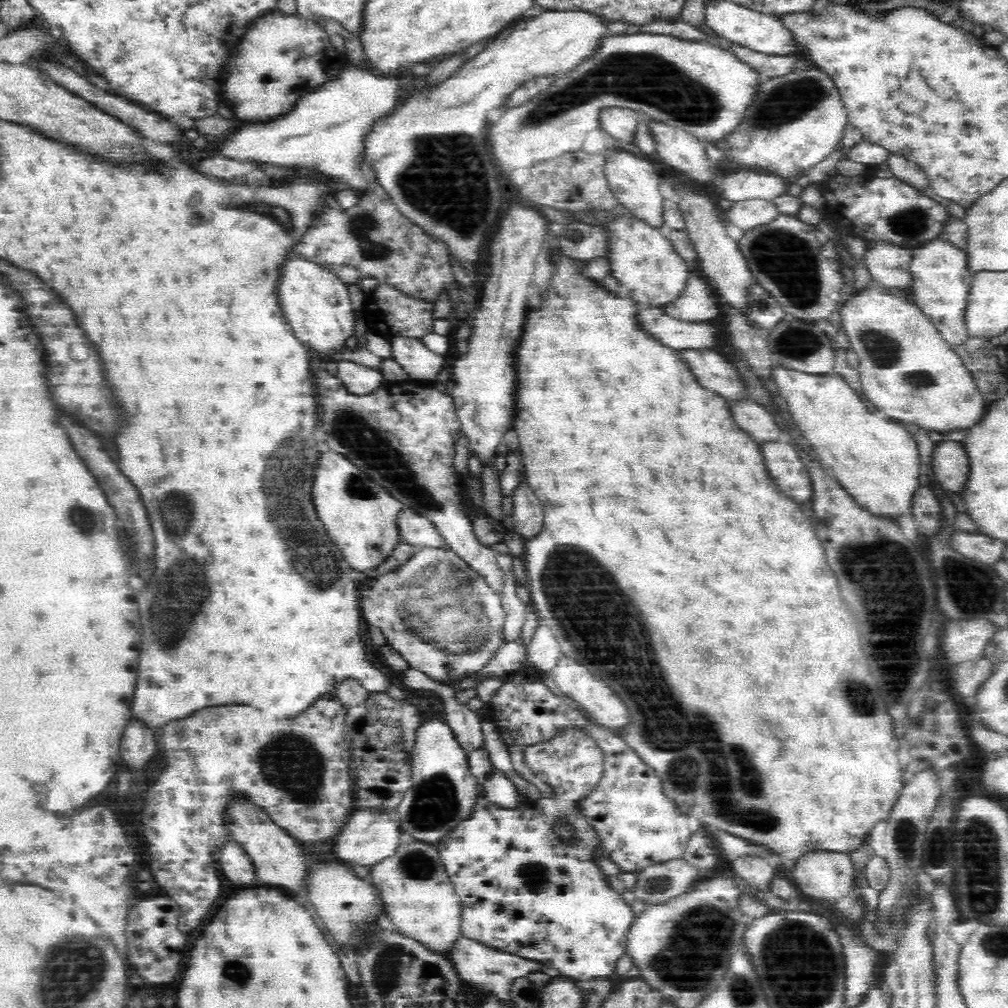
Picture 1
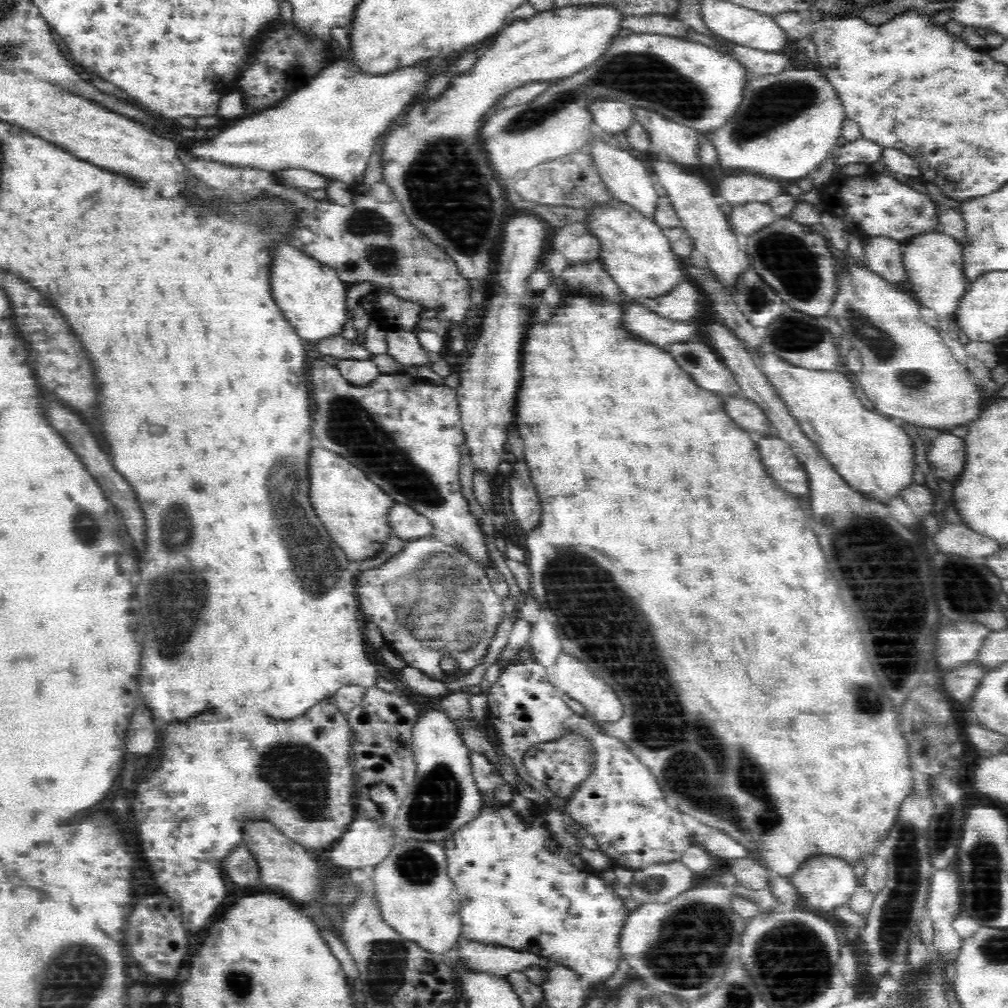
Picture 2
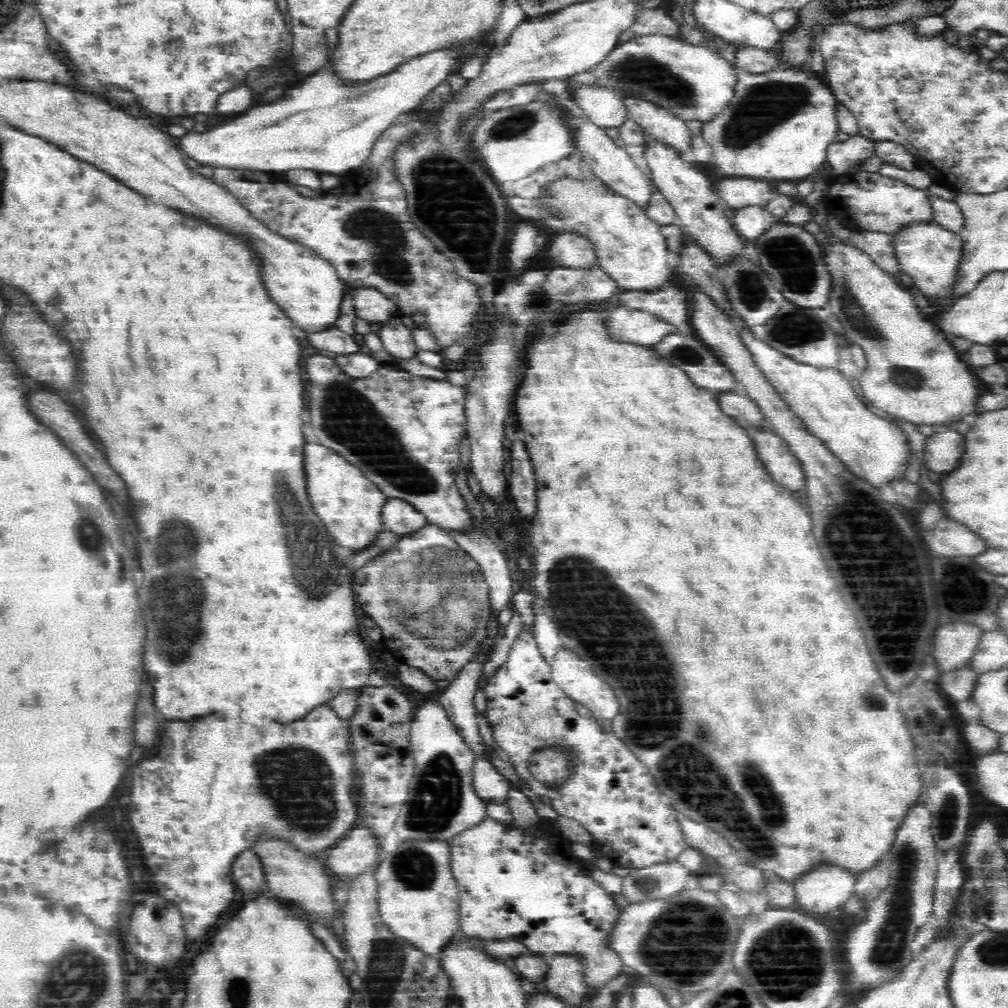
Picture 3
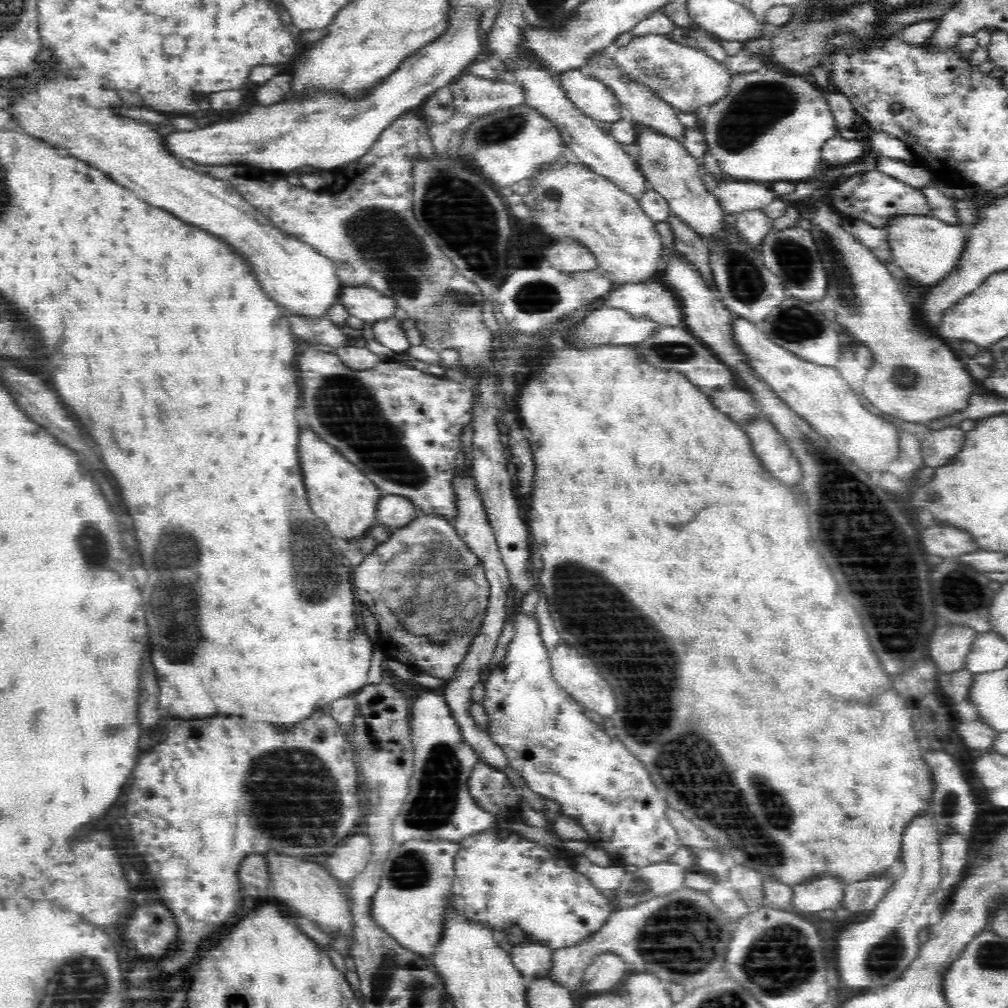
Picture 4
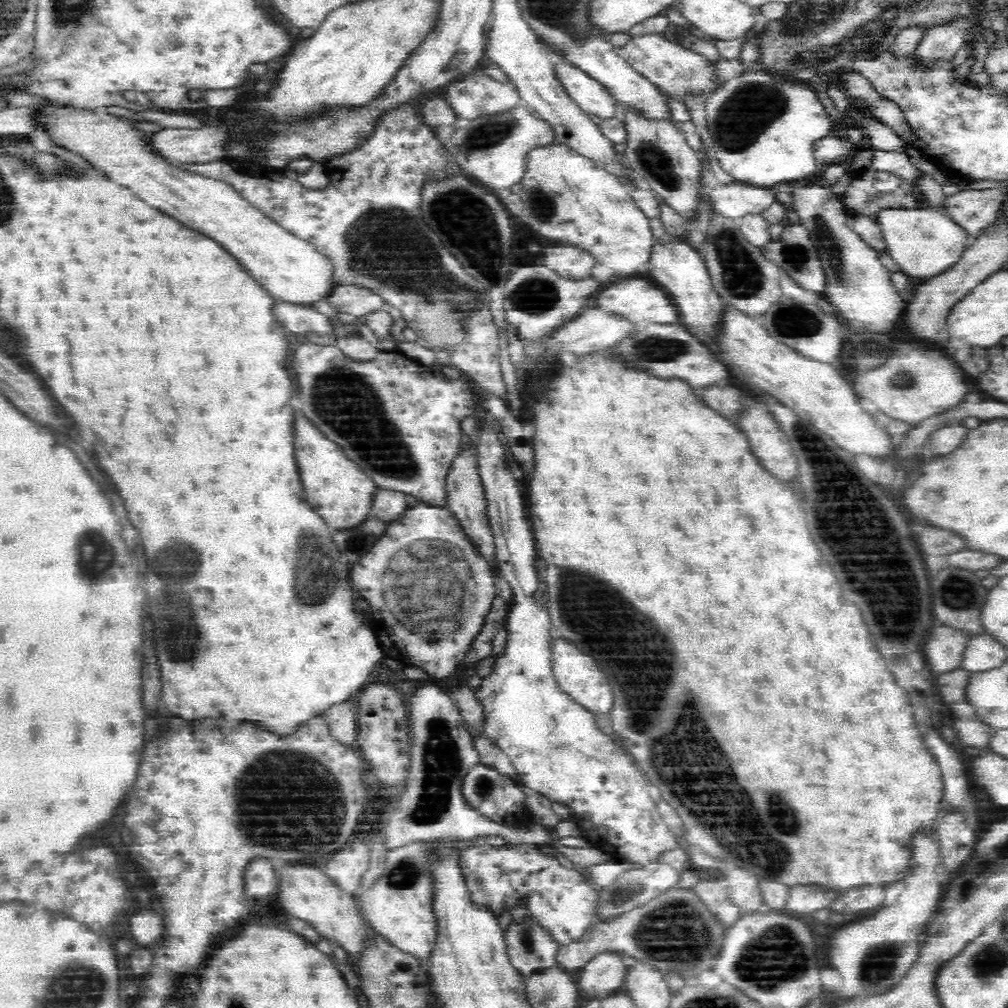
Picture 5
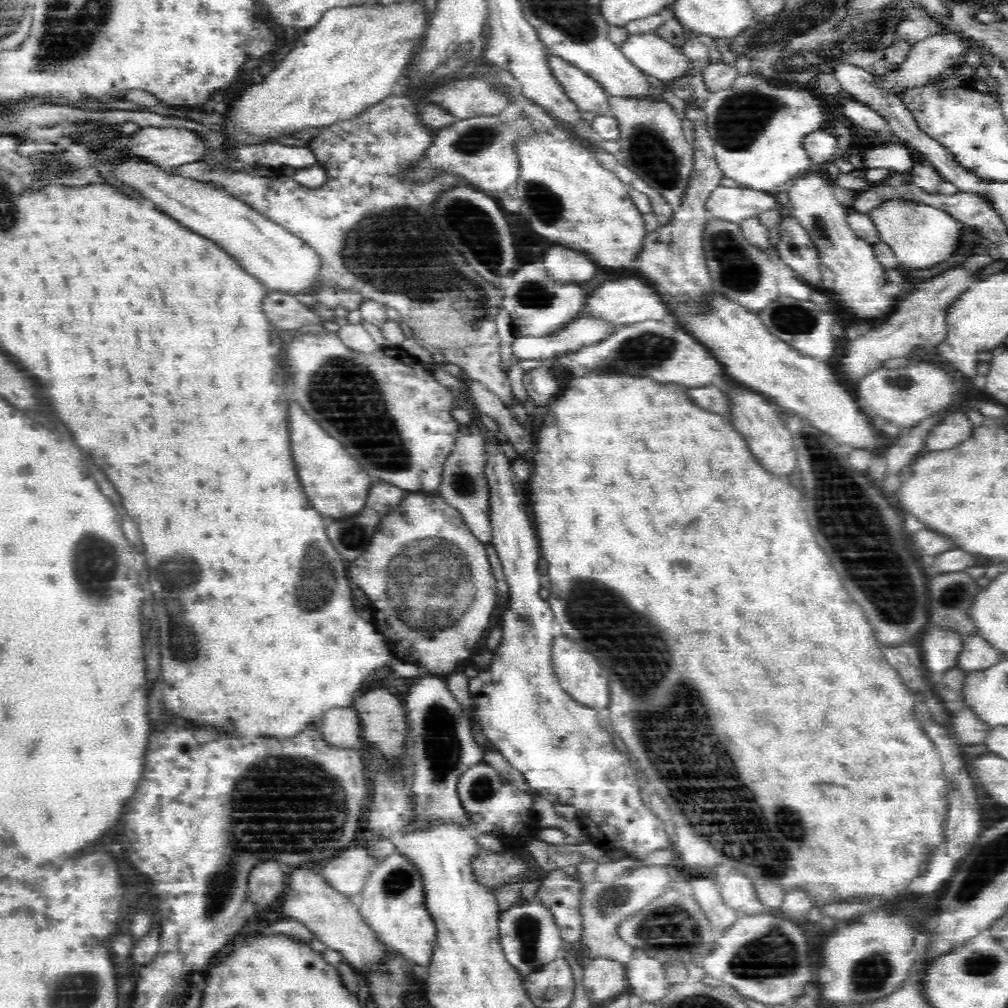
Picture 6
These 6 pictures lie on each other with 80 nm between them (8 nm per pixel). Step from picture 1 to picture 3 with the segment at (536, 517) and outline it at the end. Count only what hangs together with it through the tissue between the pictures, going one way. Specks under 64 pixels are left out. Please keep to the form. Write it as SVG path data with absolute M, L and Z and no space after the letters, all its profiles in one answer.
M512 442L512 450L508 451L512 466L512 476L508 478L508 498L514 502L514 508L526 522L532 522L538 512L538 488L534 480L532 464L522 442Z

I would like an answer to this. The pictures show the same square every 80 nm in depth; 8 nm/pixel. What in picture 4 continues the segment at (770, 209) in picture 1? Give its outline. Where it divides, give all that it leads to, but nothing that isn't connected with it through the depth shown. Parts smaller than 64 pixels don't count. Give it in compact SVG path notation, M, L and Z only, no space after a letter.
M750 208L734 214L735 230L750 246L757 248L768 232L774 228L774 219L758 208Z

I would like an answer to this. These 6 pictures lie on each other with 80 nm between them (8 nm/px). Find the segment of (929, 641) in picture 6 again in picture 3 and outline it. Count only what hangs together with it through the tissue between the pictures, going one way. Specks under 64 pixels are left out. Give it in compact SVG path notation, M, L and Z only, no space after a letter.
M964 621L942 626L932 638L930 661L939 672L969 665L985 632L980 626Z

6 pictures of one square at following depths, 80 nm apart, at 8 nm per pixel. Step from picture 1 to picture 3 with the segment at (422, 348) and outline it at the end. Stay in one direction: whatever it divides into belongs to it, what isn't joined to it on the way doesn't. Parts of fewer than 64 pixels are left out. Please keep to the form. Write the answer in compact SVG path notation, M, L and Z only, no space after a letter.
M398 317L381 324L379 336L383 348L396 360L412 360L418 356L419 348L414 340L413 331L408 329Z

